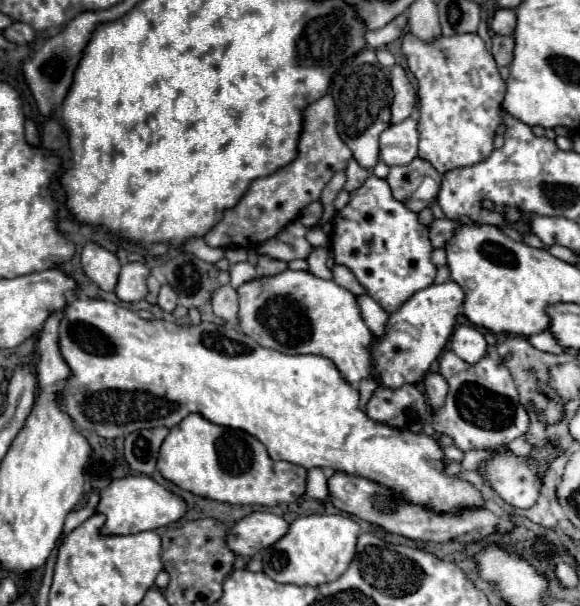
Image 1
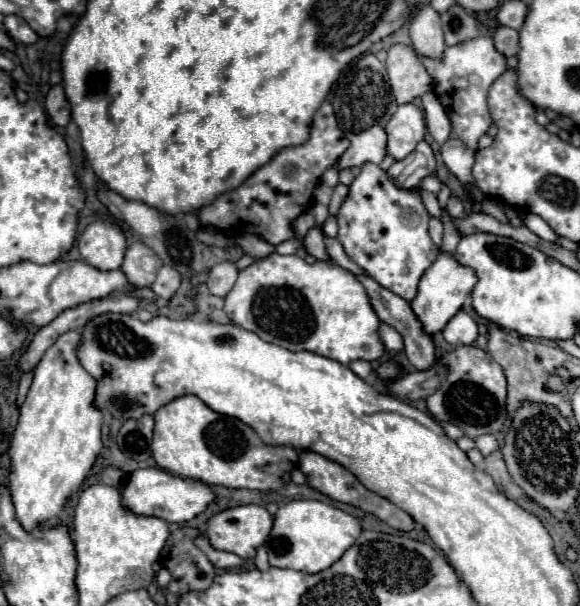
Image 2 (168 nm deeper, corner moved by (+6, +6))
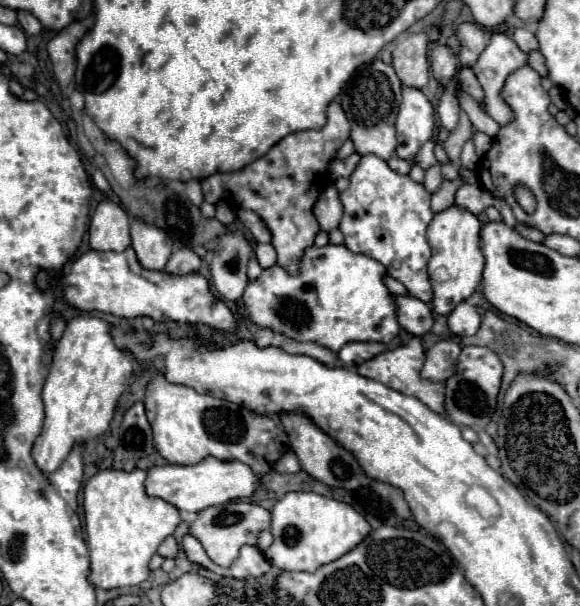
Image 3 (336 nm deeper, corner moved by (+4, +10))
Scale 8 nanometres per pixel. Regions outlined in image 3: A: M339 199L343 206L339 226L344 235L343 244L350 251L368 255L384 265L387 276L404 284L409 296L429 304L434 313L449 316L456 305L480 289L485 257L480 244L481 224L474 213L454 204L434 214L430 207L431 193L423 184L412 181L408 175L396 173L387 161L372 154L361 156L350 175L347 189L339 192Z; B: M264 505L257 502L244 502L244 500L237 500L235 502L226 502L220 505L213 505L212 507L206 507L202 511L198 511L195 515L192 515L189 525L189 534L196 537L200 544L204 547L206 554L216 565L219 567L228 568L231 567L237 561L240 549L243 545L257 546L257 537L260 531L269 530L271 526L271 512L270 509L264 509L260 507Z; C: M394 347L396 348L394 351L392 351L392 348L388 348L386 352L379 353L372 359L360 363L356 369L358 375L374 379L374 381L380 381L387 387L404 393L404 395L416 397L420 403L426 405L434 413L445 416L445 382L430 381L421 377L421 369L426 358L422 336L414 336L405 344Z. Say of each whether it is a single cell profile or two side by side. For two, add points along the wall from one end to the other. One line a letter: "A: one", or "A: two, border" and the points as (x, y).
A: two, border (435, 214), (425, 233), (431, 249), (427, 263), (433, 292), (430, 305)
B: one
C: one

